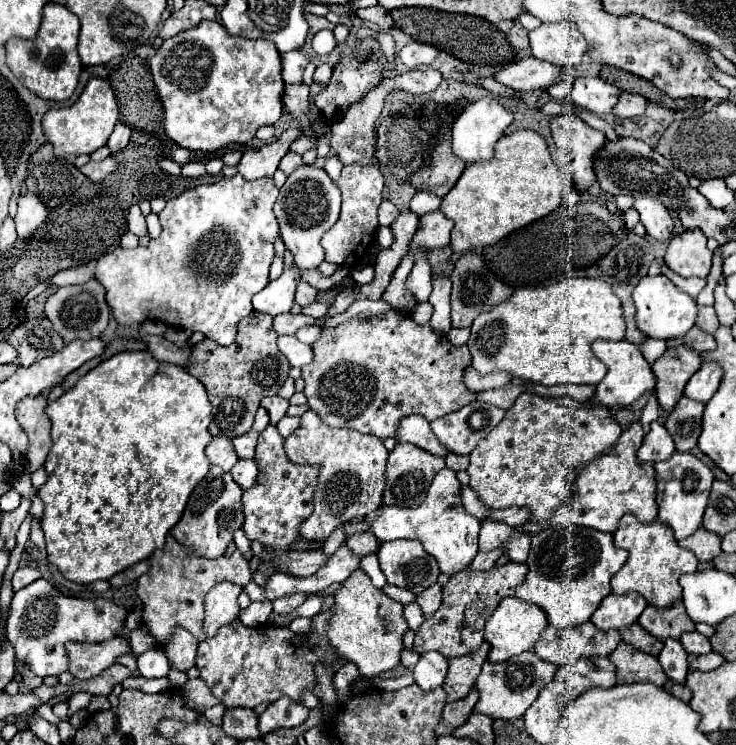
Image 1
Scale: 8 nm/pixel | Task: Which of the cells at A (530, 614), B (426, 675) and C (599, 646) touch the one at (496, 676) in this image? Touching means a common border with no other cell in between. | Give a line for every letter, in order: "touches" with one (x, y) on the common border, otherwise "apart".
A: touches (509, 657)
B: apart
C: touches (543, 659)

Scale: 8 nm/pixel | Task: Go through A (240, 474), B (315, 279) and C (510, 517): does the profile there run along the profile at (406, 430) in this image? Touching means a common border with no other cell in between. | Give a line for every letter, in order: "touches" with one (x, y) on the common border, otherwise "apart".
A: apart
B: apart
C: apart

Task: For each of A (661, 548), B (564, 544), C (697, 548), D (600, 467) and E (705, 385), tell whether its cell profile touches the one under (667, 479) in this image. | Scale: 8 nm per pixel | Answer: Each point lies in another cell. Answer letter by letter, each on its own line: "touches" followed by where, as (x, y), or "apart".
A: touches (670, 527)
B: apart
C: touches (690, 534)
D: touches (655, 490)
E: apart

